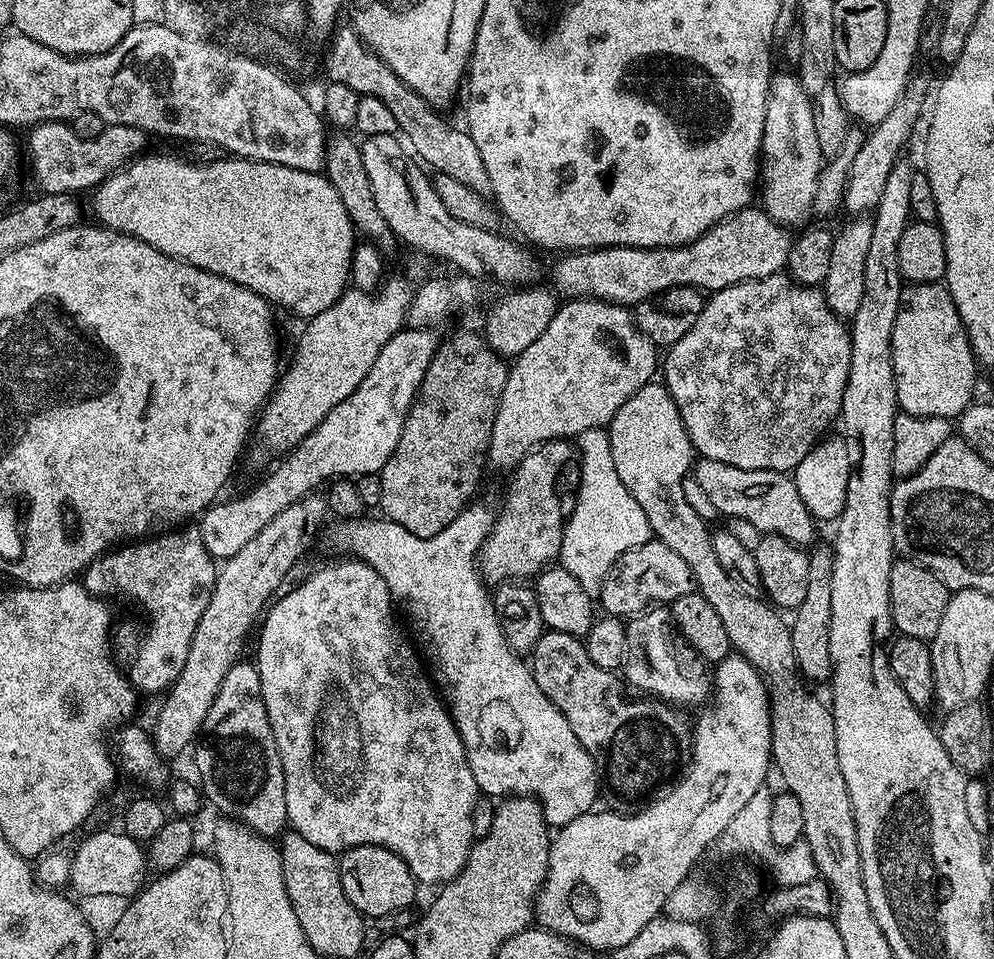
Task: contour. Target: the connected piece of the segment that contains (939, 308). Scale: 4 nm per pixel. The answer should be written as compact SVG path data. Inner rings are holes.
M909 283L898 302L898 318L894 318L892 335L892 365L894 386L899 411L922 418L959 418L973 403L976 392L976 368L978 361L972 353L968 330L965 328L947 287L943 283Z

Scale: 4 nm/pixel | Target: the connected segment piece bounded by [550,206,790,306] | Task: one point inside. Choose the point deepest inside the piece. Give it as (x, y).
(748, 245)

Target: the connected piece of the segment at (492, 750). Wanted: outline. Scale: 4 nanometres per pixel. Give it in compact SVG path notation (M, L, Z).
M469 503L468 507L458 514L458 518L454 518L454 522L450 522L450 526L446 526L446 530L438 530L438 534L434 534L434 538L426 538L425 540L418 538L414 534L410 534L410 530L406 530L406 526L398 526L398 522L393 520L357 518L337 523L336 533L333 534L332 540L336 543L336 548L340 551L340 554L347 554L357 560L365 560L374 570L378 570L378 574L382 574L382 578L390 590L393 601L398 605L399 611L401 613L404 611L408 615L408 624L412 627L412 632L410 631L411 639L414 641L415 647L422 653L423 659L430 669L431 679L438 685L439 691L442 693L442 699L451 711L452 721L456 724L458 734L462 738L462 746L466 750L466 758L470 762L470 774L474 774L477 789L488 798L493 798L492 796L500 796L496 798L531 796L533 800L540 804L542 814L549 826L559 830L565 824L569 824L575 816L581 816L583 812L593 811L595 804L592 803L596 800L596 791L598 793L601 791L602 781L596 771L596 763L593 762L592 755L585 750L582 742L578 742L578 738L575 736L574 730L570 730L570 722L566 722L562 710L558 710L558 706L554 706L554 702L550 702L550 698L546 698L546 694L542 694L538 682L534 682L534 674L531 667L526 663L525 657L514 651L502 634L496 605L490 592L487 592L489 589L486 587L486 581L481 576L478 567L478 553L484 545L484 539L490 534L490 530L496 522L497 513L488 504L476 503Z

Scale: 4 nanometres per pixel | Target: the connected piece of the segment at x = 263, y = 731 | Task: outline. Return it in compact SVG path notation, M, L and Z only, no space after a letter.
M238 662L222 678L222 686L218 686L218 698L214 698L214 706L210 706L210 714L206 714L200 735L195 741L196 772L200 775L199 787L203 795L220 811L219 815L245 824L257 836L276 838L285 831L288 824L286 814L286 782L282 762L278 754L278 746L274 742L274 730L270 726L270 718L266 714L266 706L262 698L262 682L255 663Z

